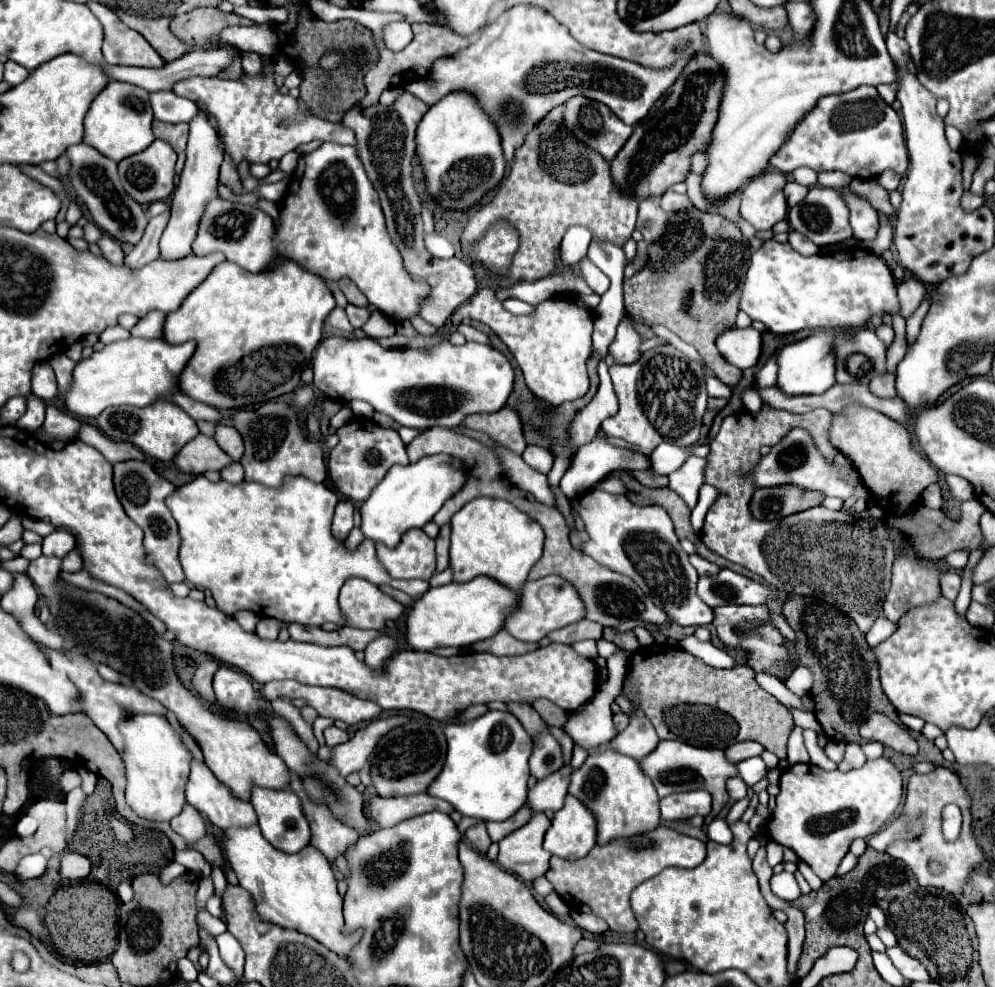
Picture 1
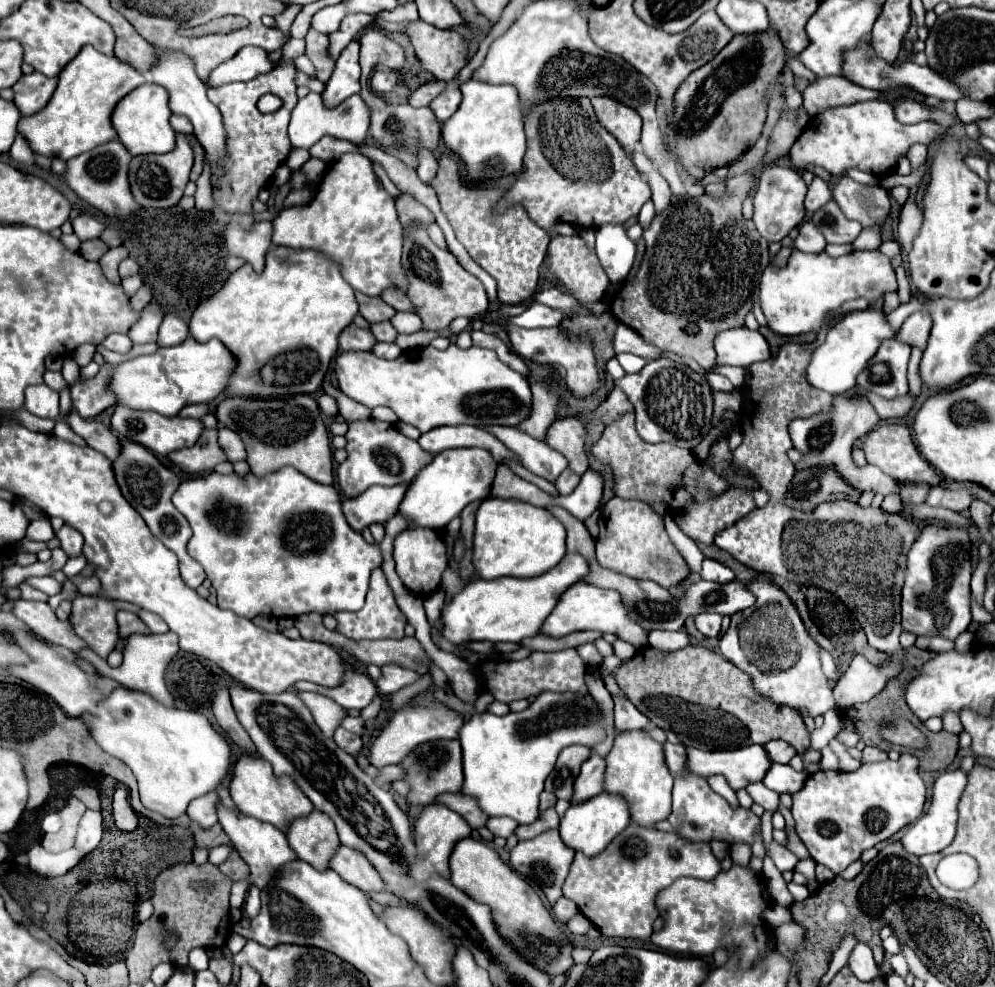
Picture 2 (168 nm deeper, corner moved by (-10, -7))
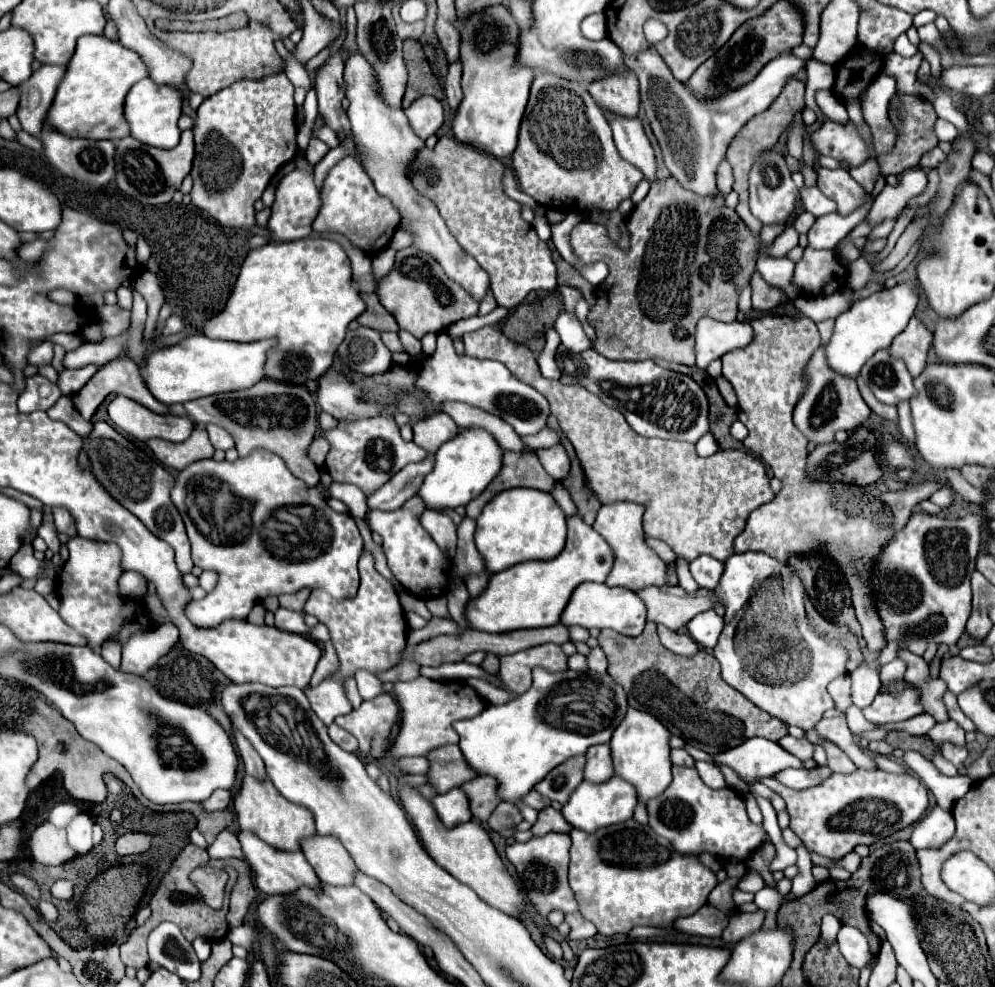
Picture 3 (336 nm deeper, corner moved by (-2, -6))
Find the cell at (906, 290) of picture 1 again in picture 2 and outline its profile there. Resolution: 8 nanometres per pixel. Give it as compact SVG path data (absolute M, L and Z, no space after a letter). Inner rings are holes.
M915 312L903 322L903 326L897 332L897 338L909 346L925 350L929 332L931 332L931 316L927 312Z

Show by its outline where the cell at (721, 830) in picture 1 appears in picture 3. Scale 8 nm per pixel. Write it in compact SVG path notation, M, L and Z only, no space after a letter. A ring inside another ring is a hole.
M697 761L695 769L699 771L699 777L703 779L705 785L709 785L711 789L723 789L727 787L723 773L719 771L719 767L715 763L707 763L707 761Z

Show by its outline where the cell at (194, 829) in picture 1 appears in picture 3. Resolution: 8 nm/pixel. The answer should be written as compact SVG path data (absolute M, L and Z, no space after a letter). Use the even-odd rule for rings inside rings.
M218 789L213 792L213 795L211 795L209 799L205 799L205 801L201 803L201 807L203 807L205 811L213 813L213 811L219 811L219 809L226 809L229 801L231 801L231 791Z

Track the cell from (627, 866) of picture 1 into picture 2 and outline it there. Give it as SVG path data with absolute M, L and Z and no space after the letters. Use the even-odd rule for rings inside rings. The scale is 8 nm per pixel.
M629 824L625 832L621 832L613 842L605 848L605 852L597 856L581 856L575 854L575 862L571 872L563 884L563 896L573 900L579 906L579 912L595 924L603 936L609 938L641 938L647 940L653 932L653 922L659 918L657 910L657 894L667 886L671 886L677 878L699 878L713 880L721 872L719 860L713 856L709 844L705 842L687 842L679 838L675 832L659 832L655 828L641 828L639 824Z

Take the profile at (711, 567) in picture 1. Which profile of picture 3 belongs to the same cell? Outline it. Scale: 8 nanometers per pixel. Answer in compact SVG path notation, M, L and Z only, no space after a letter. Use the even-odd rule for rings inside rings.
M701 555L695 561L691 561L691 573L699 587L715 589L723 575L723 563L709 555Z

